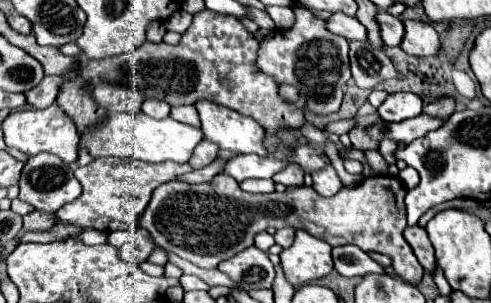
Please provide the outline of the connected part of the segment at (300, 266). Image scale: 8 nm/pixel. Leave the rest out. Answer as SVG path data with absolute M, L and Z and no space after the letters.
M296 230L294 244L280 252L282 270L292 286L302 286L332 272L332 246L306 230Z

